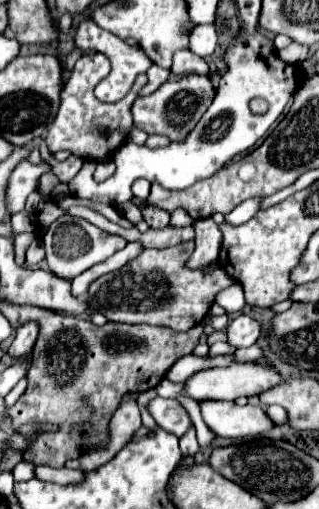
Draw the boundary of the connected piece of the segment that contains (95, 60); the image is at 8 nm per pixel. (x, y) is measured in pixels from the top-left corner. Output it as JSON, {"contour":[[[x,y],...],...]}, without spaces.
{"contour":[[[88,53],[82,55],[72,73],[68,75],[64,89],[62,89],[62,103],[58,109],[56,119],[52,121],[46,141],[52,153],[68,149],[78,157],[90,159],[90,161],[108,161],[114,157],[118,147],[126,141],[126,135],[132,127],[132,113],[130,107],[138,95],[138,91],[146,85],[148,77],[146,73],[140,73],[132,85],[132,89],[126,93],[124,99],[116,103],[104,103],[94,97],[94,87],[110,73],[110,61],[102,53]]]}

